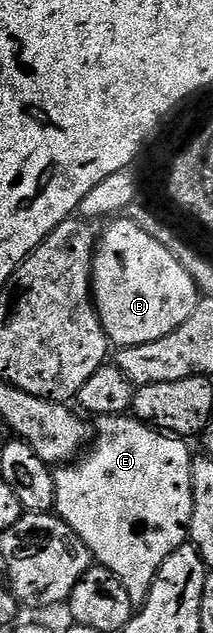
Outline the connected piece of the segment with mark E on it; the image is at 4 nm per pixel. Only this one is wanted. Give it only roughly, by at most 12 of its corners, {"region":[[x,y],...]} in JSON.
{"region":[[97,418],[55,513],[147,600],[189,537],[195,454]]}

